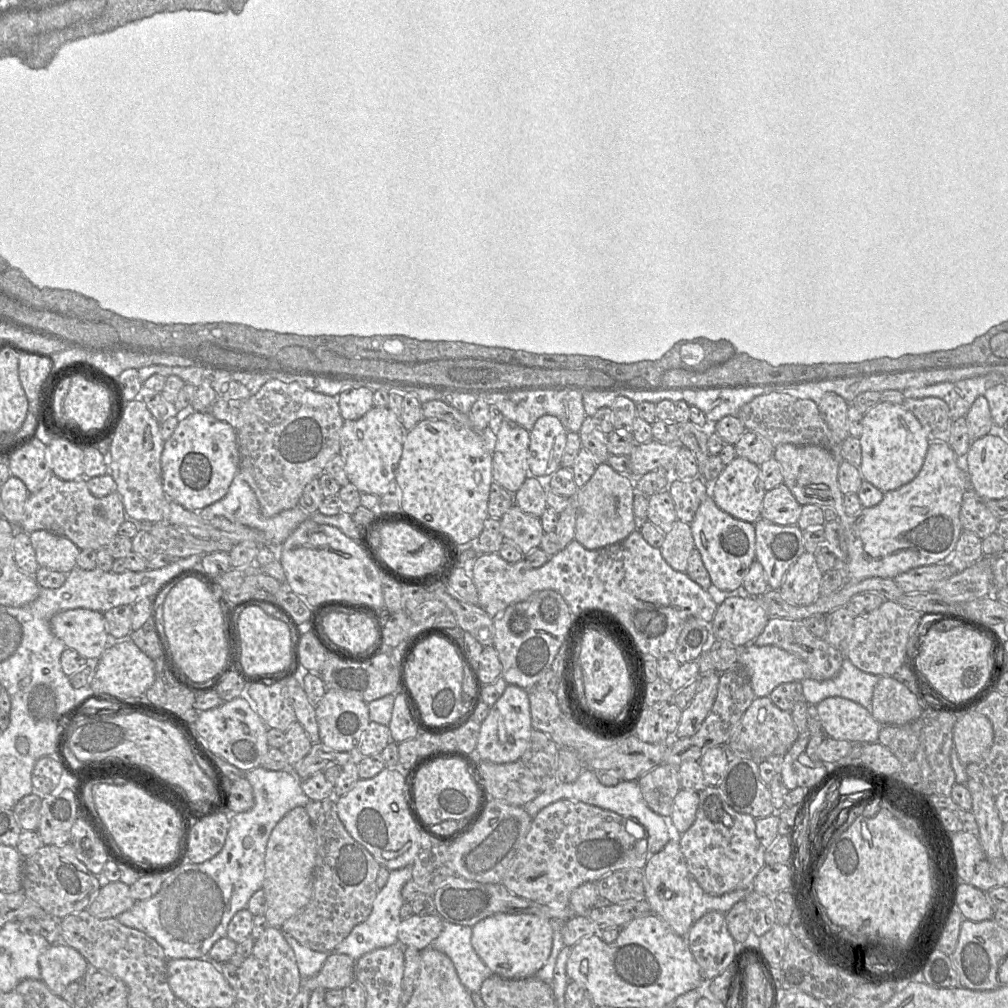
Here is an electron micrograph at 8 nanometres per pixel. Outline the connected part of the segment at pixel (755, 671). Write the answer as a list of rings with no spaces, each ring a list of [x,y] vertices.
[[[751,643],[738,649],[738,665],[744,668],[756,697],[769,696],[783,683],[809,678],[804,661],[775,646]]]

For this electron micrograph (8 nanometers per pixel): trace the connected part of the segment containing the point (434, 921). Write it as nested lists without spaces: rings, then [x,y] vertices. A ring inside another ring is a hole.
[[[437,914],[412,916],[402,919],[398,927],[398,943],[419,951],[430,947],[443,928],[443,919]]]

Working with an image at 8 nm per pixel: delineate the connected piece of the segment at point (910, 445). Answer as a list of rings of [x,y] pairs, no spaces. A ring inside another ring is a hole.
[[[879,402],[863,414],[858,438],[862,451],[861,476],[883,493],[899,489],[917,476],[930,444],[918,419],[910,411],[889,402]]]

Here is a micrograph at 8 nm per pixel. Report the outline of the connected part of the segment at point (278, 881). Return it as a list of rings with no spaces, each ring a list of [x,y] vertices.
[[[305,807],[289,811],[274,827],[265,853],[265,875],[262,889],[267,900],[264,914],[270,927],[282,924],[304,907],[312,896],[316,863],[316,841]]]

